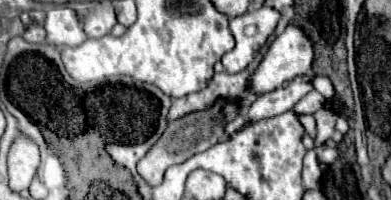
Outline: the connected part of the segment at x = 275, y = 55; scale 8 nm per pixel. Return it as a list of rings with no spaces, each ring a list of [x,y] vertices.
[[[287,26],[287,30],[283,34],[279,34],[271,42],[267,54],[263,56],[263,60],[259,62],[259,66],[255,68],[255,72],[249,74],[247,88],[253,94],[265,94],[265,92],[271,92],[275,88],[281,88],[285,82],[293,80],[297,74],[311,72],[311,62],[313,62],[313,46],[311,46],[311,40],[303,34],[301,28]]]

